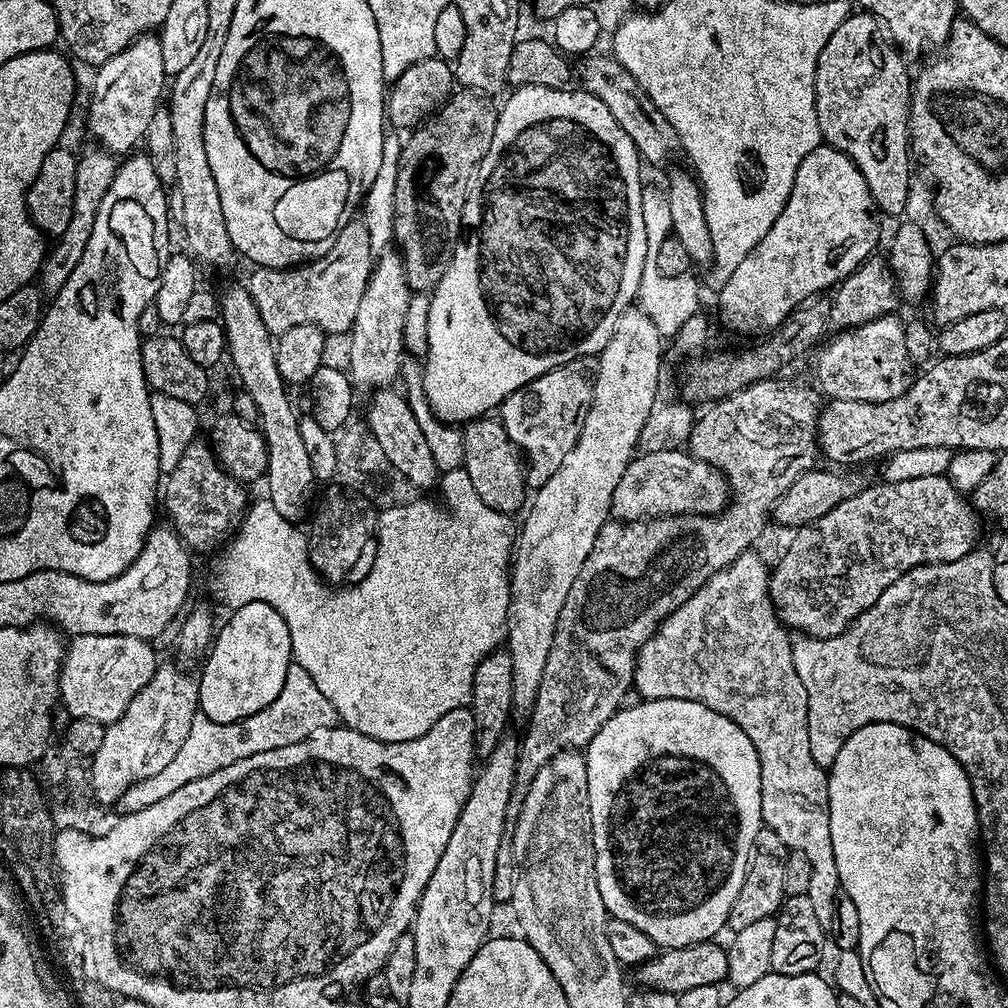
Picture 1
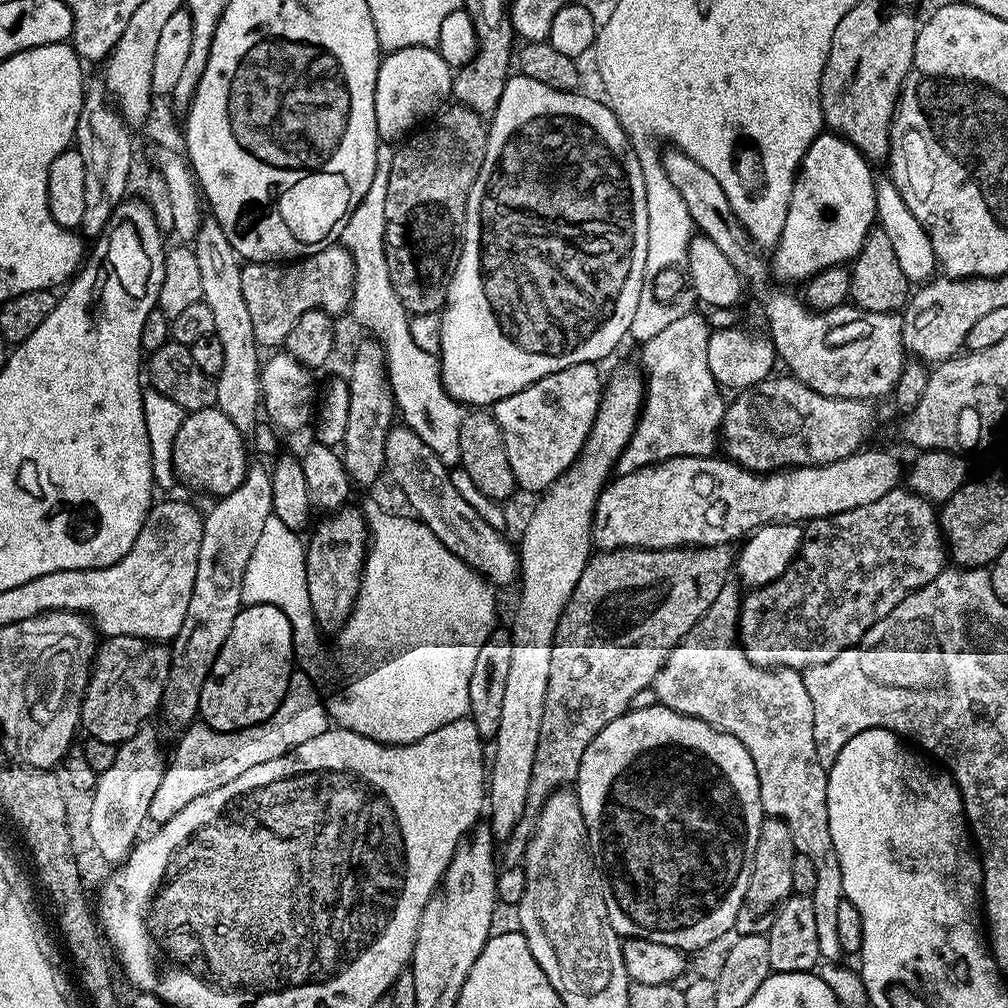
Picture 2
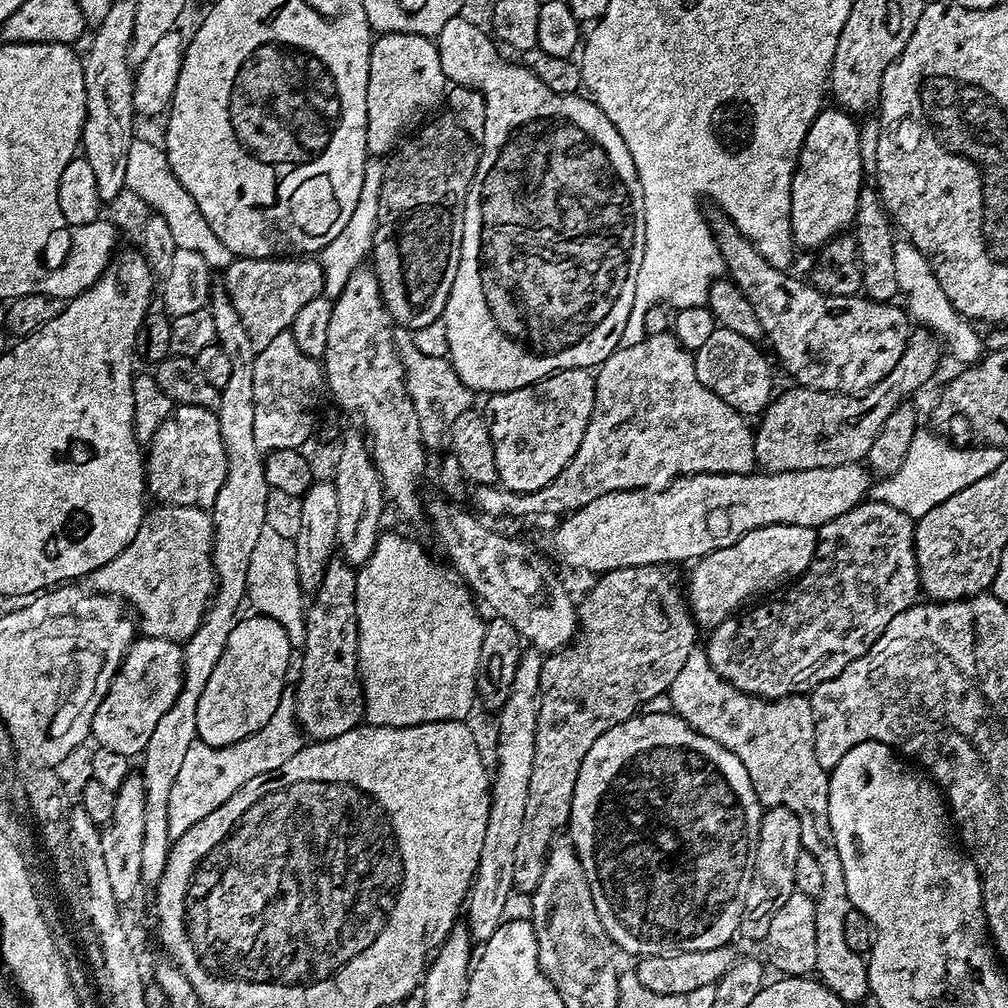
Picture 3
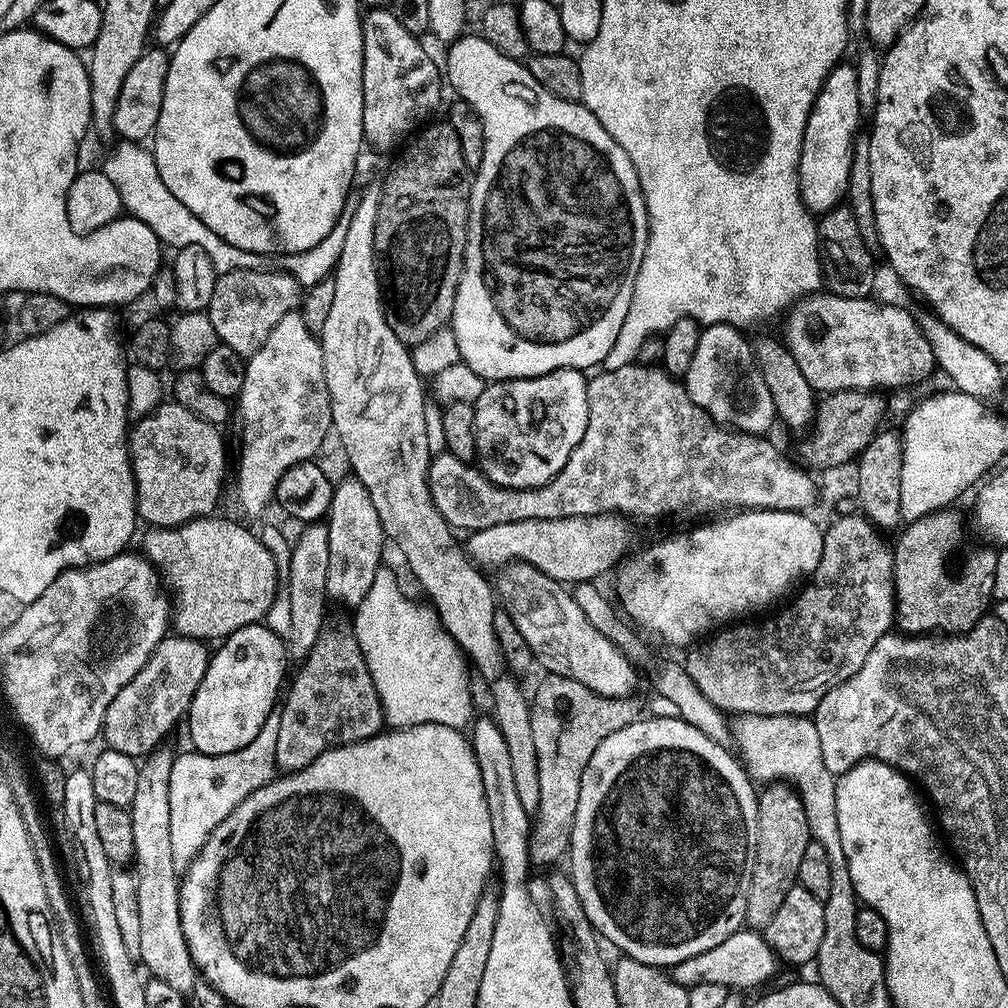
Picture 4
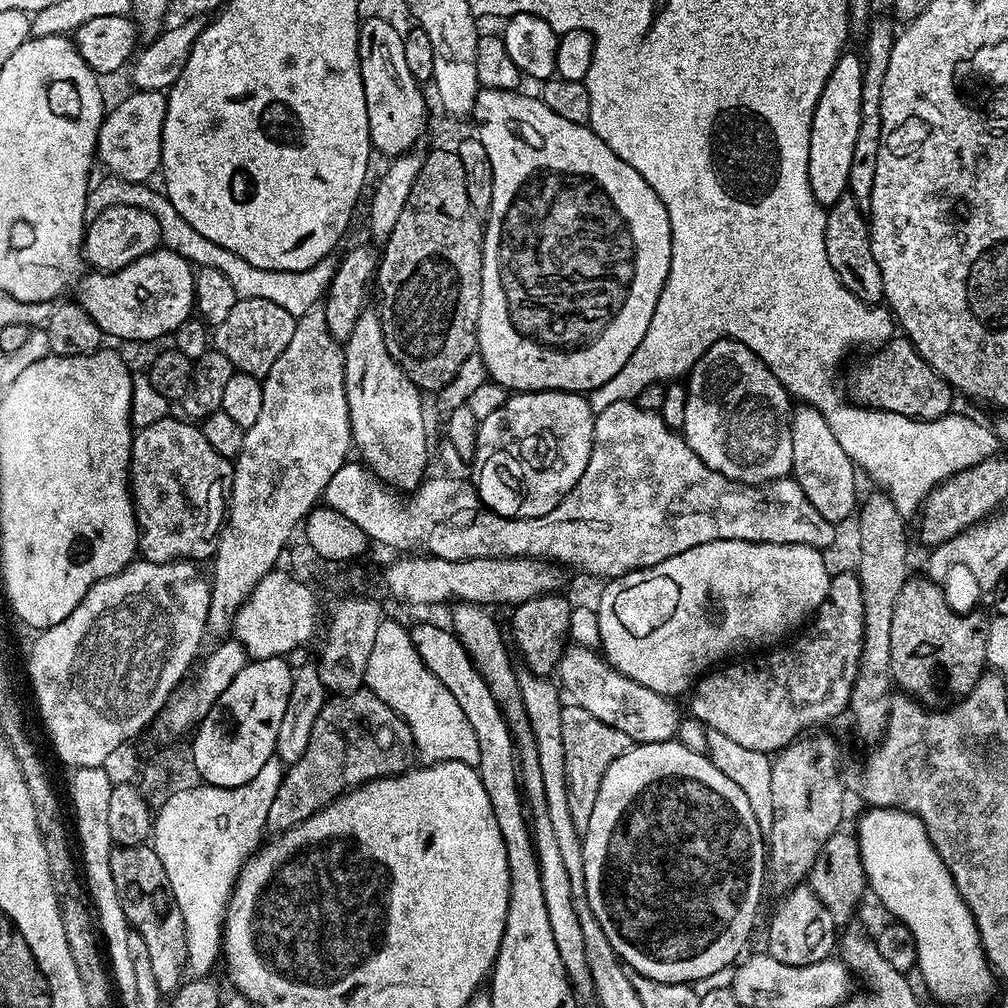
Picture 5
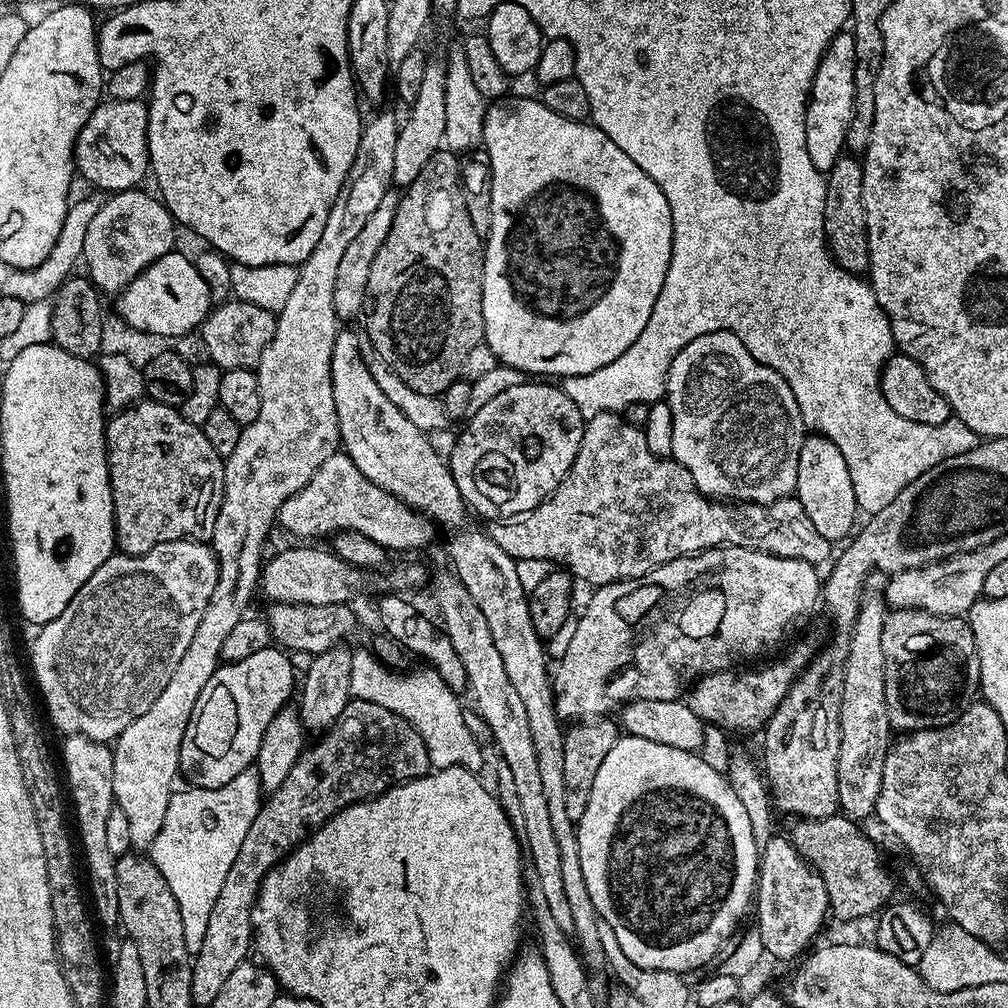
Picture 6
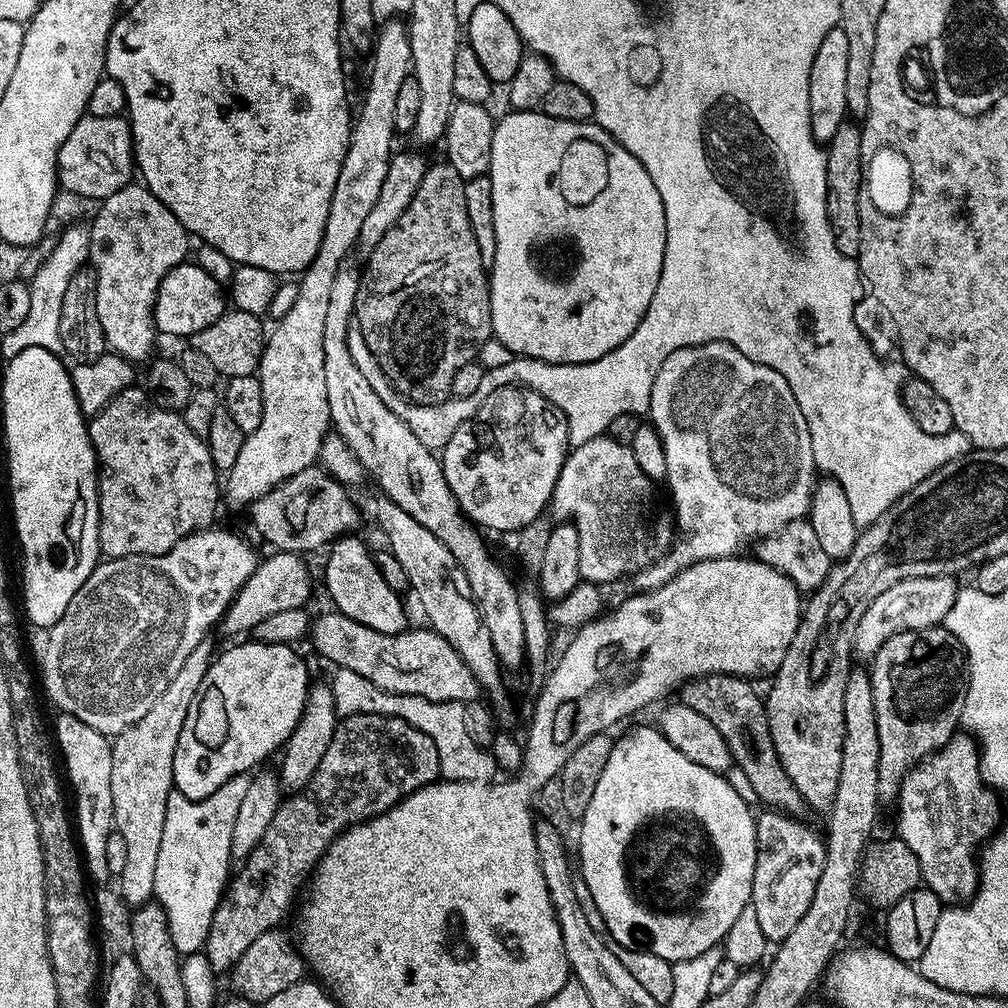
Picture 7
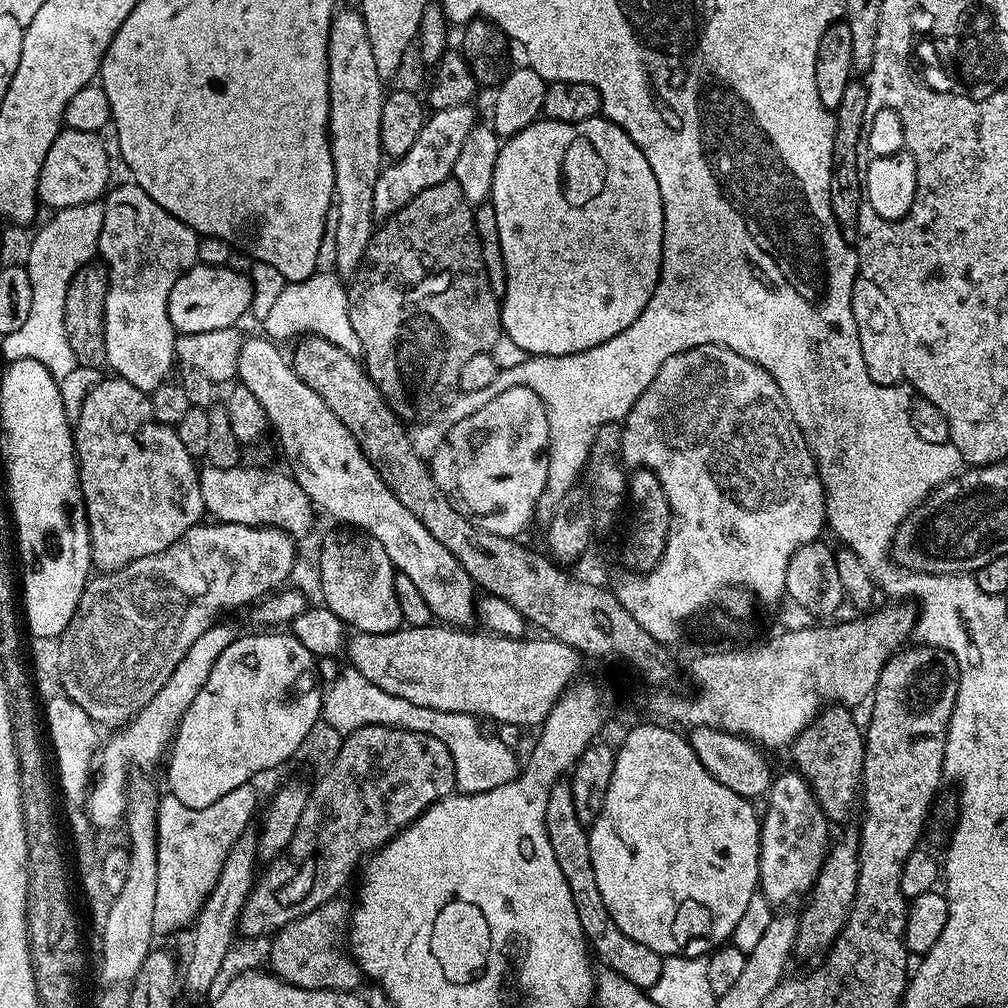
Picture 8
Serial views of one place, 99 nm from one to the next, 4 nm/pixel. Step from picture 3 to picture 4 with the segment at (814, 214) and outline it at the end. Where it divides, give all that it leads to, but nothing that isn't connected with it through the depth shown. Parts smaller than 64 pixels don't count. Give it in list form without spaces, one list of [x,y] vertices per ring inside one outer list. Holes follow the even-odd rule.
[[[841,62],[825,78],[808,116],[800,151],[800,197],[809,212],[823,214],[848,195],[856,127],[862,123],[858,104],[858,78],[851,63]]]

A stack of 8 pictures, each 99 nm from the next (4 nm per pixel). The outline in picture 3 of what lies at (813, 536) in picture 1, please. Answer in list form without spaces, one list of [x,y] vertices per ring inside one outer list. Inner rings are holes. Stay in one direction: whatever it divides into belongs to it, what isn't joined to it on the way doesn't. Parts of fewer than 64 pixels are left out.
[[[865,499],[819,528],[814,558],[792,585],[793,588],[785,587],[779,593],[780,600],[769,608],[756,608],[745,616],[728,616],[711,629],[712,637],[706,645],[710,666],[740,692],[765,700],[808,694],[822,682],[842,674],[850,662],[862,658],[862,654],[874,646],[882,630],[890,626],[890,621],[917,603],[921,595],[914,520],[886,501]]]

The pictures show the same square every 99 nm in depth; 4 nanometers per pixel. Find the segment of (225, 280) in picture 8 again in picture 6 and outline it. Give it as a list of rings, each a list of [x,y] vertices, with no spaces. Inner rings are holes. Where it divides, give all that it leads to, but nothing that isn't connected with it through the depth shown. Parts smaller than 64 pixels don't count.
[[[178,250],[167,252],[158,261],[142,271],[123,289],[115,300],[119,316],[131,329],[136,324],[144,324],[144,316],[152,316],[152,308],[160,312],[160,292],[164,292],[164,312],[168,312],[168,328],[156,328],[156,338],[166,340],[184,336],[195,331],[212,309],[209,290],[202,276],[198,274],[195,263],[178,253]]]

